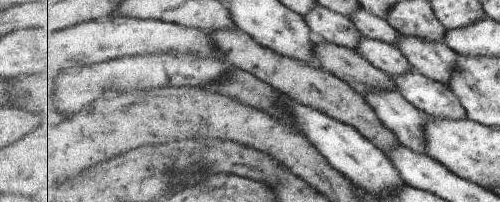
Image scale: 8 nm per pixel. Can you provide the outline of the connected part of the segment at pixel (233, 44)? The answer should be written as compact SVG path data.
M239 27L237 29L225 29L225 31L221 31L221 29L212 31L211 39L221 49L221 53L227 57L226 61L232 66L253 73L259 79L269 83L283 94L289 95L295 101L307 105L307 107L313 107L313 109L327 113L341 123L352 125L383 153L389 155L389 151L393 151L397 145L401 145L395 133L389 127L385 127L385 123L379 119L375 109L365 101L364 95L355 91L343 79L339 79L331 72L318 65L307 65L307 63L301 63L297 59L283 57L283 55L259 45L257 41L253 41L253 37L247 35L245 31L241 31Z

